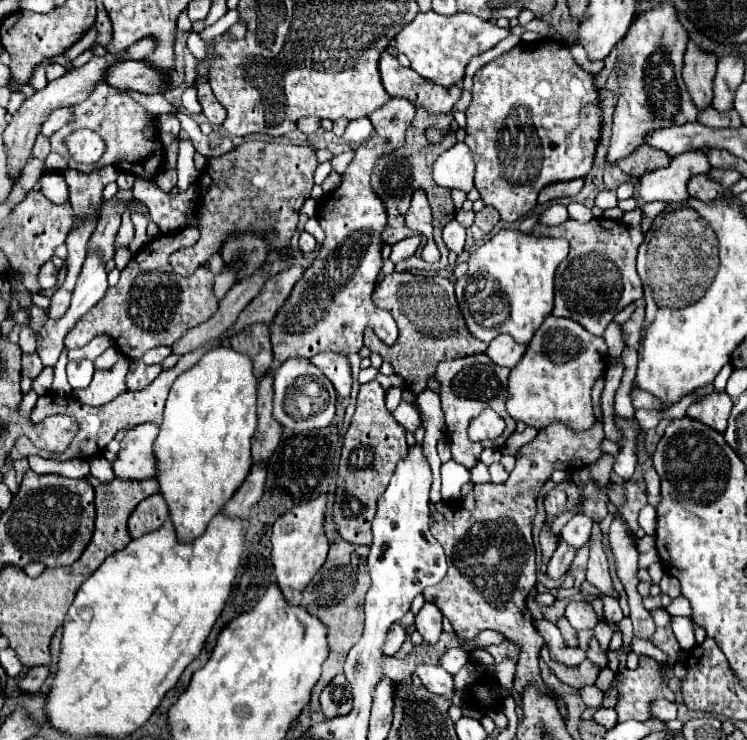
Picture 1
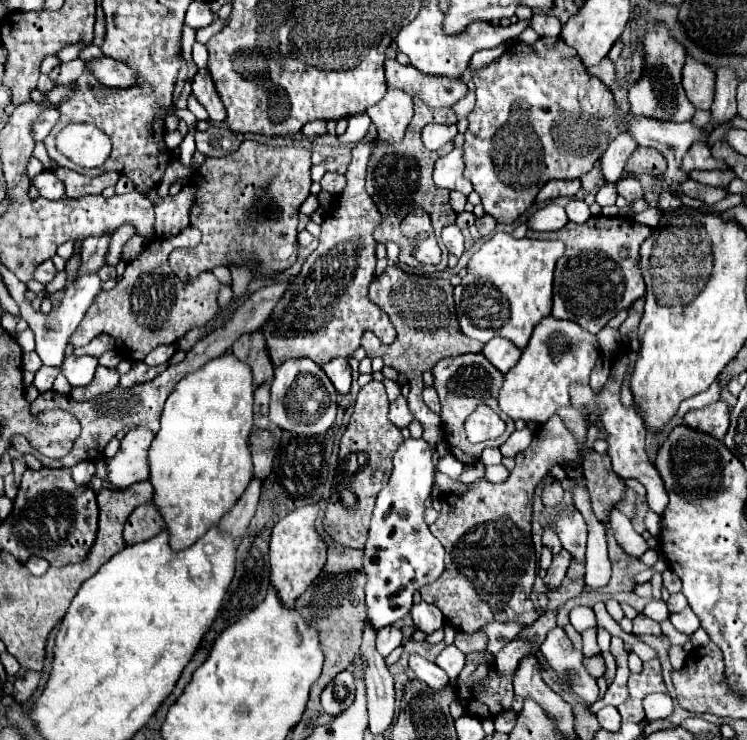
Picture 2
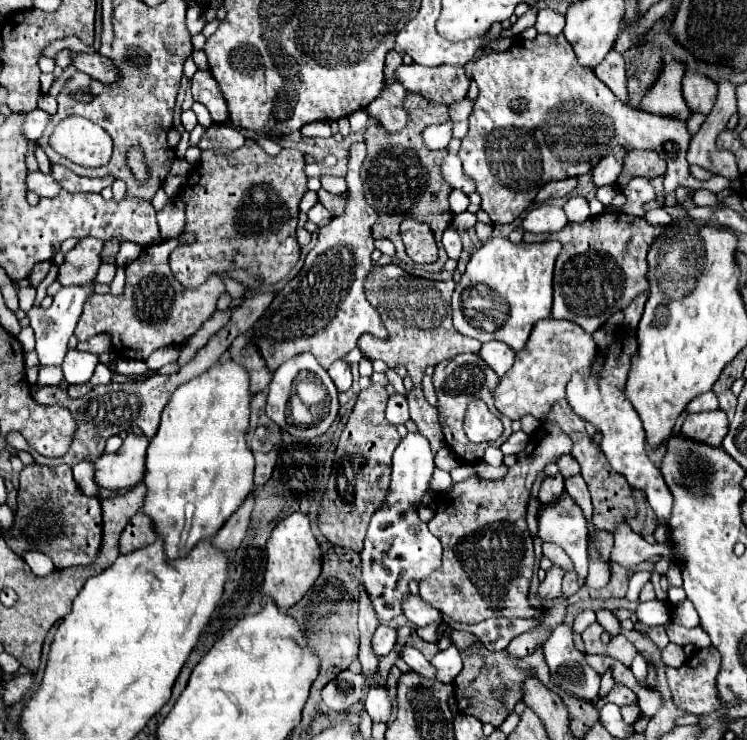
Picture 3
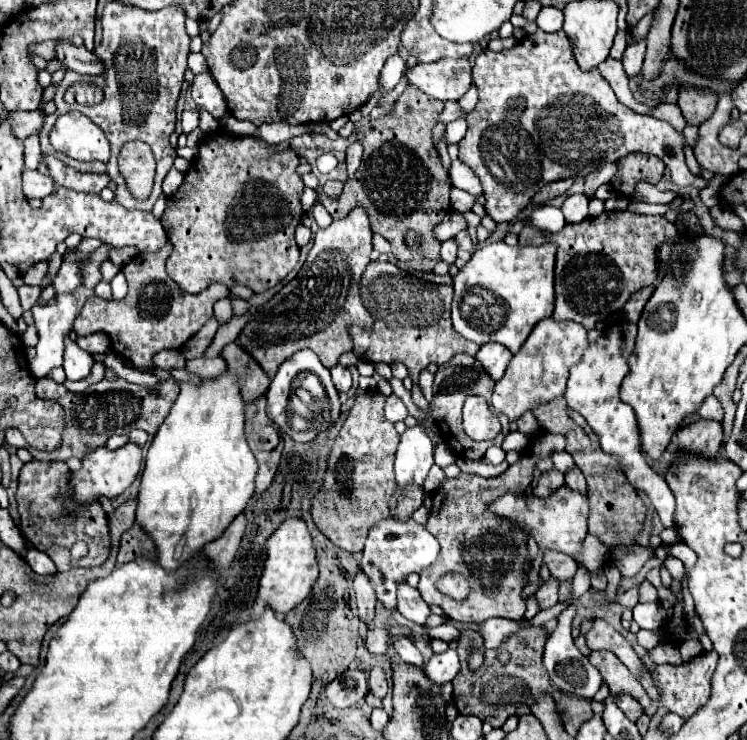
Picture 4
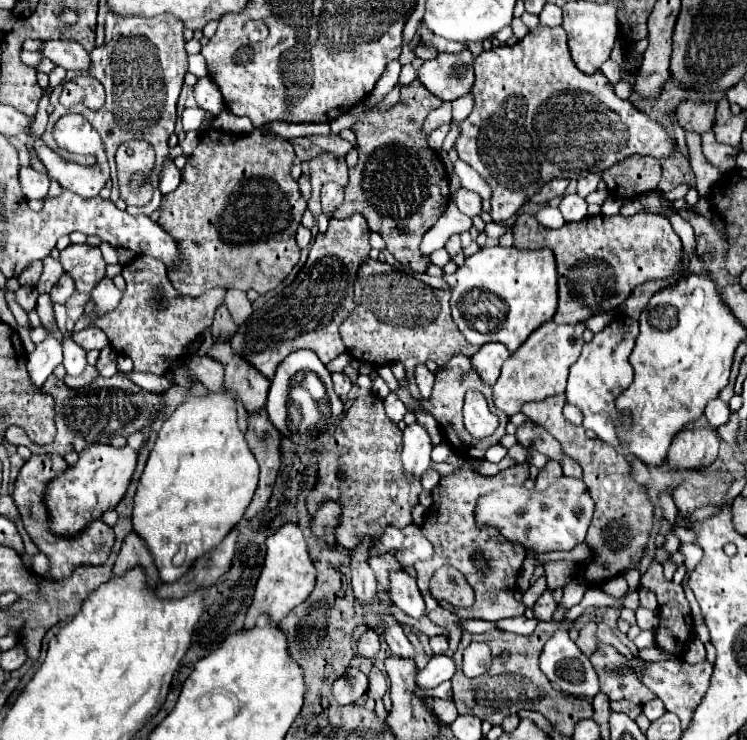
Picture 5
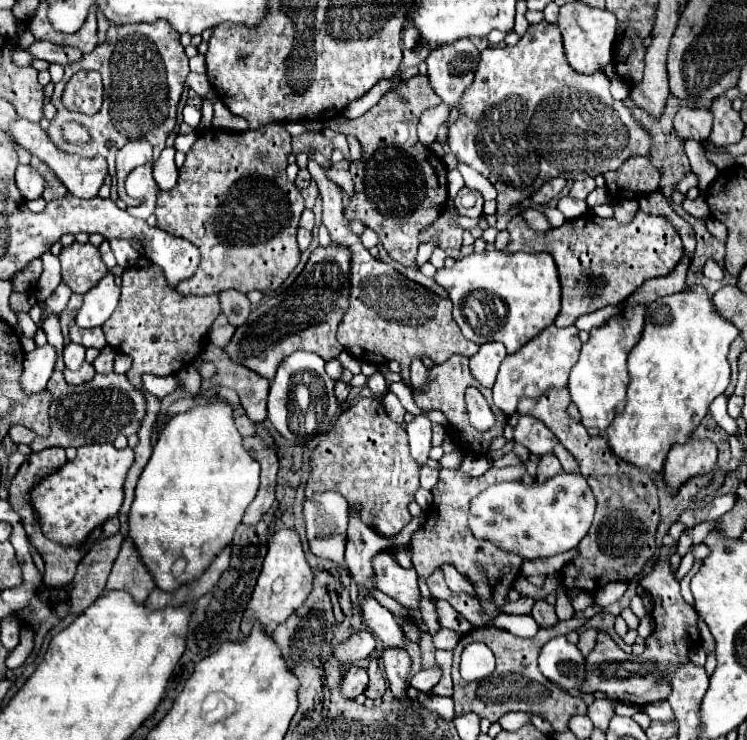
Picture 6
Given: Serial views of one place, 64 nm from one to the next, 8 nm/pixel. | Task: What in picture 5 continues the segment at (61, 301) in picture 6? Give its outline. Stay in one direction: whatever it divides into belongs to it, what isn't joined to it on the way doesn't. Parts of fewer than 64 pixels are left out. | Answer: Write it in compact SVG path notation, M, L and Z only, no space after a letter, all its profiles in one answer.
M64 274L58 280L58 284L52 288L50 300L52 300L52 304L66 304L66 300L72 296L72 292L74 292L74 282Z

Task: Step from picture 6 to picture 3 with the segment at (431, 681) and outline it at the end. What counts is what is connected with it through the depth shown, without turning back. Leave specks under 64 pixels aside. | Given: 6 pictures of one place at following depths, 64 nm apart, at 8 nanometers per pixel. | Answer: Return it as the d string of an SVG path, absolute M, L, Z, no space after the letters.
M450 646L446 650L440 650L432 660L430 664L436 668L436 680L440 682L452 682L458 674L460 674L460 668L462 668L462 658L460 658L460 652L456 646Z

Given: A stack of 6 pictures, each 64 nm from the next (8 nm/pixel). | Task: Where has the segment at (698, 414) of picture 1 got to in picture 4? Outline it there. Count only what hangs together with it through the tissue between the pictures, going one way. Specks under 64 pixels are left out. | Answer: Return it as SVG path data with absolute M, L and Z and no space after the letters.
M700 420L676 432L678 450L696 452L698 456L708 456L708 458L714 458L718 454L722 440L724 440L722 424L712 420Z

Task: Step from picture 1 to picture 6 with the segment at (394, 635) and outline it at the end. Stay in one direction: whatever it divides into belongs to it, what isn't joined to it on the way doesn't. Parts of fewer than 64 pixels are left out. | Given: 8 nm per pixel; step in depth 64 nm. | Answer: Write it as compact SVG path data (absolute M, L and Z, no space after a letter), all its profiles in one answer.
M362 630L358 634L350 634L348 640L336 644L332 650L332 656L342 664L352 664L356 660L368 658L374 646L376 646L376 638L368 630Z

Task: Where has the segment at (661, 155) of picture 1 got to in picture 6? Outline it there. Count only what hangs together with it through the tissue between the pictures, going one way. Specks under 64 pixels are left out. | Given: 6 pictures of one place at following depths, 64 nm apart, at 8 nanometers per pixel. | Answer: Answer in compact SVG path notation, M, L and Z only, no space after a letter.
M646 156L628 158L618 170L604 174L612 200L630 200L632 194L648 194L658 190L660 174Z

